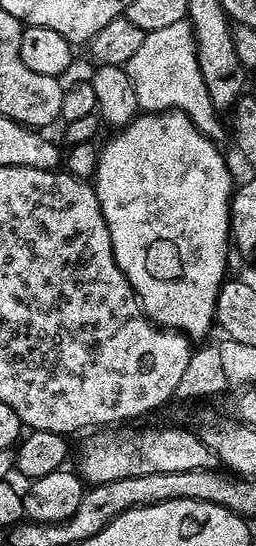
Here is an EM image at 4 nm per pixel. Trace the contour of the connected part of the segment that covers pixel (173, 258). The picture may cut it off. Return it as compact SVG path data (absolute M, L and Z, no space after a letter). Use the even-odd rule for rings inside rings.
M162 110L156 114L138 114L120 129L118 136L113 136L104 145L100 145L97 153L97 171L95 173L95 191L97 201L101 207L101 213L107 224L107 230L111 236L113 257L119 266L119 270L127 278L127 282L133 288L133 295L146 320L150 324L162 329L180 332L186 338L193 336L205 336L215 324L217 302L221 299L221 285L227 279L225 263L231 255L229 203L233 199L235 191L235 179L229 173L229 164L225 156L216 148L214 141L196 128L195 122L185 112L176 110Z

